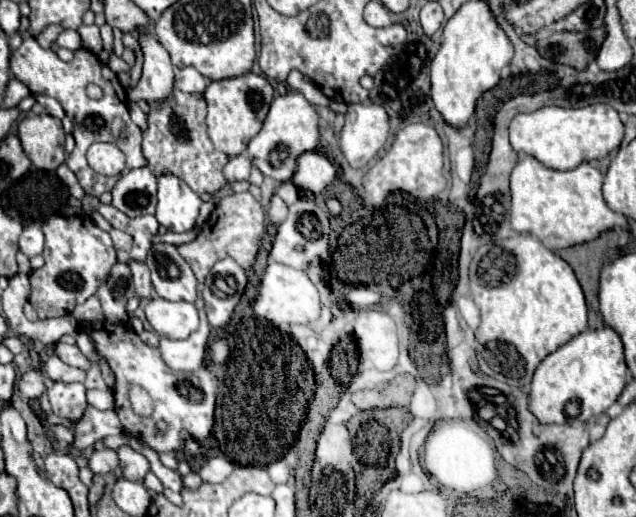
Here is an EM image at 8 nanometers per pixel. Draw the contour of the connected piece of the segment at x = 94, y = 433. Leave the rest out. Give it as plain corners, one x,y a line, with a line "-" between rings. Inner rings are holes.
88,405
82,419
76,421
72,447
88,449
102,437
120,435
120,433
122,433
122,423
120,423
116,411
98,411

